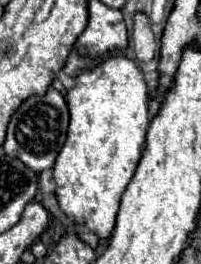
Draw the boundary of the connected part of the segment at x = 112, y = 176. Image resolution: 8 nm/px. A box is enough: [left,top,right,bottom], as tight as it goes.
[54,57,150,245]

